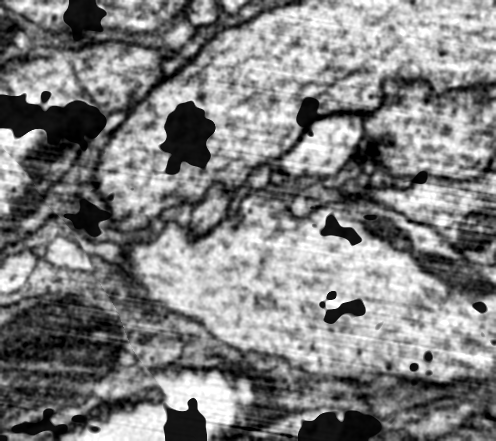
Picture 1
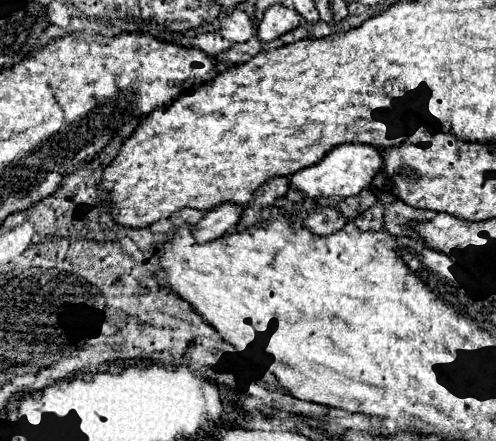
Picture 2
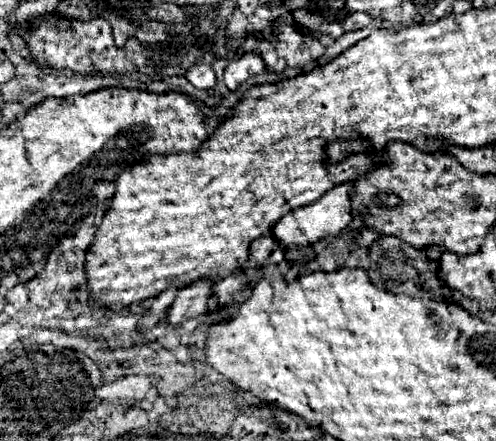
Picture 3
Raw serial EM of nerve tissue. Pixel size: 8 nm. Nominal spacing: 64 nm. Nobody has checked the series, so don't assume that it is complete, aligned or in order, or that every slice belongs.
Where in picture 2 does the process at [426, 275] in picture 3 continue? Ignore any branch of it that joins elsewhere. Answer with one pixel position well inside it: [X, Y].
[399, 215]

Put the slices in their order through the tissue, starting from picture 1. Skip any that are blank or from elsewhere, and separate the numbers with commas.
1, 2, 3

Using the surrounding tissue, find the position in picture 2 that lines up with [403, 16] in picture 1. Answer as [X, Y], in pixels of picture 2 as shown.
[433, 49]

